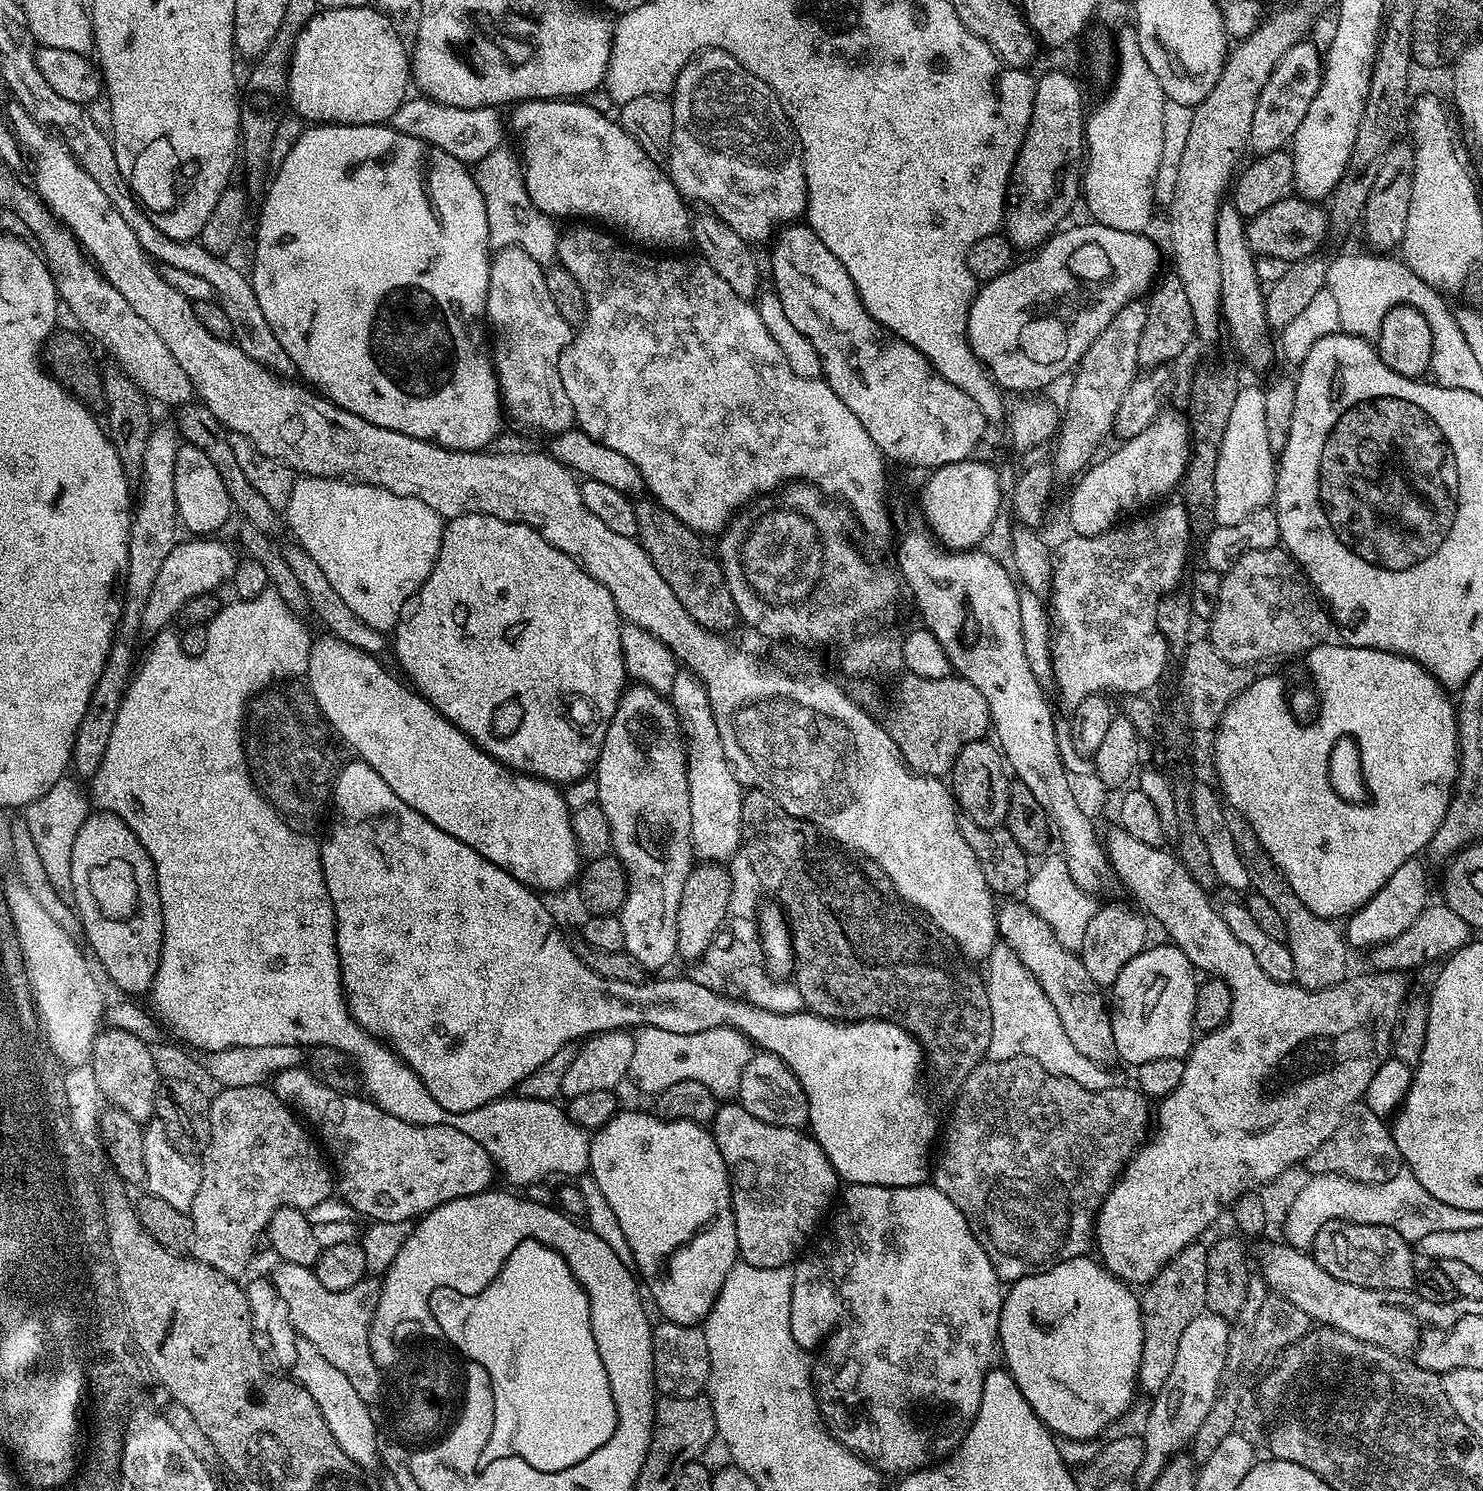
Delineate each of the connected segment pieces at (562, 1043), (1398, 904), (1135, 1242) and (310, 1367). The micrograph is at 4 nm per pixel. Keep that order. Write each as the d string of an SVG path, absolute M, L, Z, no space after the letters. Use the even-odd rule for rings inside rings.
M356 758L356 759L353 759L353 761L354 761L354 762L353 762L353 764L348 764L348 765L346 765L346 766L345 766L345 768L344 768L344 769L342 769L342 770L341 770L341 772L340 772L340 769L339 769L339 771L337 771L337 772L336 772L336 773L335 773L335 776L334 776L334 783L333 783L333 785L332 785L332 795L331 795L331 797L330 797L330 804L331 804L331 807L332 807L332 808L333 808L333 809L334 809L334 808L335 808L335 807L336 807L336 817L334 817L334 818L333 818L333 820L332 820L332 825L330 825L330 826L329 826L329 828L328 828L328 837L326 837L326 838L325 838L325 840L322 840L322 843L321 843L321 844L320 844L320 861L321 861L321 862L322 862L322 874L323 874L323 875L324 875L324 881L325 881L325 882L326 882L326 890L327 890L327 891L328 891L328 893L329 893L329 894L330 894L330 902L331 902L331 903L332 903L332 905L333 905L333 906L334 906L334 918L335 918L335 919L336 919L336 949L337 949L337 950L338 950L338 958L339 958L339 959L340 959L340 985L341 985L341 986L343 986L343 987L344 987L344 998L345 998L345 1000L347 1000L347 1002L348 1002L348 1012L349 1012L349 1014L351 1014L351 1016L352 1016L352 1017L353 1017L353 1018L354 1018L354 1019L355 1019L355 1020L356 1020L356 1023L357 1023L357 1024L359 1024L359 1025L360 1025L360 1027L361 1027L361 1029L363 1029L363 1031L365 1031L365 1032L367 1032L367 1033L368 1033L368 1035L369 1035L369 1036L374 1036L374 1037L376 1037L376 1039L377 1039L377 1040L379 1040L379 1041L381 1041L381 1042L386 1042L386 1043L387 1043L387 1045L388 1045L388 1047L389 1047L389 1048L391 1048L391 1049L392 1049L392 1051L393 1051L393 1052L395 1052L395 1053L396 1053L396 1055L397 1055L397 1056L399 1056L399 1057L400 1057L400 1059L401 1059L401 1060L403 1060L403 1061L404 1061L404 1063L405 1063L405 1064L409 1064L409 1066L410 1066L410 1067L411 1067L411 1068L412 1068L412 1069L413 1069L413 1070L414 1070L414 1074L418 1074L418 1078L419 1078L419 1079L420 1079L420 1080L421 1080L421 1082L423 1082L423 1083L424 1083L424 1085L425 1085L425 1086L426 1086L426 1090L430 1090L430 1098L434 1098L434 1102L438 1102L438 1106L442 1106L442 1107L444 1107L444 1108L445 1108L445 1109L446 1109L446 1110L448 1110L448 1111L452 1111L452 1112L464 1112L464 1111L470 1111L470 1110L476 1110L476 1109L477 1109L477 1108L479 1108L479 1107L482 1107L482 1106L486 1106L486 1104L487 1104L487 1103L490 1103L490 1102L492 1102L492 1101L496 1101L496 1100L497 1100L497 1099L499 1099L499 1098L500 1098L500 1097L507 1097L507 1096L508 1096L508 1095L509 1095L509 1093L511 1093L511 1092L512 1092L512 1091L513 1091L513 1090L516 1090L516 1089L519 1089L519 1086L520 1086L520 1083L522 1083L522 1081L523 1081L523 1080L524 1080L524 1079L526 1079L526 1077L527 1077L527 1076L529 1076L529 1075L530 1075L530 1074L534 1074L534 1070L538 1070L538 1066L542 1066L542 1062L546 1062L546 1061L547 1061L547 1060L549 1060L549 1059L550 1059L550 1058L554 1058L554 1057L555 1057L555 1056L556 1056L556 1055L557 1055L557 1054L558 1054L558 1050L562 1050L562 1049L563 1049L563 1048L566 1048L566 1047L569 1047L569 1045L571 1045L571 1044L572 1044L572 1043L573 1043L573 1042L572 1042L572 1041L571 1041L571 1040L576 1040L576 1041L575 1041L575 1042L580 1042L580 1041L583 1041L583 1040L584 1040L584 1039L585 1039L585 1038L587 1038L587 1037L590 1037L590 1036L595 1036L595 1035L596 1035L596 1033L597 1033L597 1032L614 1032L614 1031L617 1031L617 1030L639 1030L639 1029L642 1029L642 1028L657 1028L657 1029L658 1029L658 1030L670 1030L670 1034L698 1034L698 1033L699 1033L699 1032L701 1032L701 1031L702 1031L702 1030L712 1030L712 1029L714 1029L714 1028L733 1028L733 1029L734 1029L734 1030L738 1030L738 1031L739 1031L739 1032L740 1032L740 1033L742 1033L742 1035L744 1035L744 1037L746 1037L746 1038L747 1038L747 1040L748 1040L748 1041L749 1041L749 1042L751 1042L751 1043L752 1043L752 1044L753 1044L753 1045L755 1045L755 1047L756 1047L756 1048L757 1048L757 1049L759 1049L759 1051L762 1051L762 1052L770 1052L770 1053L772 1053L772 1055L773 1055L773 1056L776 1056L776 1057L777 1057L777 1058L778 1058L778 1059L780 1059L780 1060L781 1060L781 1061L782 1061L782 1062L786 1062L786 1066L787 1066L787 1067L788 1067L788 1068L789 1068L789 1069L790 1069L790 1071L792 1071L792 1073L793 1073L793 1074L794 1074L794 1078L798 1078L798 1082L799 1082L799 1083L800 1083L800 1085L801 1085L801 1086L802 1086L802 1090L803 1090L803 1091L804 1091L804 1093L805 1093L805 1094L806 1094L806 1098L807 1098L807 1099L808 1099L808 1123L807 1123L807 1127L808 1127L808 1128L809 1128L809 1129L810 1129L810 1135L811 1135L811 1137L812 1137L812 1139L814 1139L814 1140L816 1140L816 1141L817 1141L817 1142L818 1142L818 1146L822 1146L822 1150L823 1150L823 1151L824 1151L824 1153L825 1153L825 1154L826 1154L826 1158L830 1158L830 1166L834 1166L834 1170L835 1170L835 1171L836 1171L836 1174L837 1174L837 1177L839 1177L839 1179L840 1179L840 1180L841 1180L841 1181L844 1181L844 1182L847 1182L847 1183L848 1183L848 1184L865 1184L865 1185L866 1185L866 1186L886 1186L886 1187L887 1187L887 1188L905 1188L905 1187L906 1187L906 1186L918 1186L918 1185L919 1185L919 1184L922 1184L922 1183L925 1183L925 1181L927 1181L927 1180L928 1180L928 1179L929 1179L929 1176L930 1176L930 1157L931 1157L931 1156L932 1156L932 1155L933 1155L933 1152L934 1152L934 1145L935 1145L935 1144L936 1144L936 1143L937 1143L937 1140L938 1140L938 1128L937 1128L937 1132L936 1132L936 1116L935 1116L935 1114L934 1114L934 1113L932 1113L932 1108L931 1108L931 1106L930 1106L930 1105L928 1105L928 1100L927 1100L927 1098L926 1098L926 1097L924 1097L924 1092L923 1092L923 1090L922 1090L922 1089L920 1089L920 1068L921 1068L921 1072L922 1072L922 1065L923 1065L923 1064L924 1064L924 1063L925 1063L925 1060L926 1060L926 1057L925 1057L925 1055L924 1055L924 1053L923 1053L923 1052L921 1052L921 1051L920 1051L920 1043L918 1043L918 1041L916 1041L916 1039L915 1039L915 1038L913 1038L913 1037L912 1037L912 1036L911 1036L911 1034L910 1034L910 1033L909 1033L909 1032L907 1032L907 1031L906 1031L906 1030L902 1030L902 1026L898 1026L898 1025L897 1025L897 1024L891 1024L891 1023L890 1023L890 1022L889 1022L889 1021L888 1021L888 1020L853 1020L853 1021L851 1021L851 1022L837 1022L837 1021L835 1021L835 1020L827 1020L827 1019L826 1019L826 1018L822 1018L822 1017L821 1017L821 1016L816 1016L816 1015L815 1015L815 1014L813 1014L813 1012L810 1012L810 1011L807 1011L807 1010L805 1010L805 1011L803 1011L803 1012L795 1012L795 1013L794 1013L794 1014L770 1014L770 1010L762 1010L762 1006L754 1006L754 1005L753 1005L753 1004L752 1004L752 1003L751 1003L751 1002L750 1002L750 1001L748 1001L748 1000L745 1000L745 999L743 999L743 998L737 998L737 997L736 997L736 996L735 996L735 995L733 995L733 996L734 996L734 997L732 997L732 996L728 996L728 995L729 995L729 994L725 994L725 993L724 993L724 992L715 992L715 991L714 991L714 990L710 990L710 989L709 989L709 988L707 988L707 987L706 987L706 986L698 986L698 982L697 982L697 981L696 981L696 979L695 979L695 978L689 978L689 980L651 980L651 978L648 978L648 979L645 979L645 980L644 980L644 981L643 981L643 982L641 982L641 983L638 983L638 984L634 984L634 983L632 983L632 982L622 982L622 981L621 981L621 980L611 980L611 979L610 979L610 978L602 978L602 977L601 977L601 976L599 976L599 975L598 975L598 974L594 974L594 970L590 970L590 969L589 969L589 968L587 968L587 967L586 967L586 966L585 966L585 964L583 964L583 963L582 963L582 961L581 961L581 960L580 960L580 957L579 957L579 955L577 955L577 953L576 953L576 952L575 952L575 951L574 951L574 948L571 948L571 946L570 946L570 945L568 945L568 944L567 944L567 942L566 942L566 941L564 941L564 936L563 936L563 934L562 934L562 933L560 933L560 928L559 928L559 926L558 926L558 925L556 925L556 920L555 920L555 918L554 918L554 917L552 917L552 912L551 912L551 910L550 910L550 909L548 909L548 908L547 908L547 906L546 906L546 905L544 905L544 904L543 904L543 902L542 902L542 901L540 901L540 900L539 900L539 898L540 898L540 899L541 899L541 897L540 897L540 896L539 896L539 895L537 895L537 893L536 893L536 892L535 892L535 891L533 891L533 889L531 889L531 888L529 888L529 887L528 887L528 885L526 885L526 884L523 884L523 882L522 882L522 881L520 881L520 880L519 880L519 879L518 879L518 878L514 878L514 877L513 877L513 876L512 876L512 875L510 875L510 874L509 874L509 873L508 873L508 872L507 872L507 871L506 871L506 870L502 870L502 869L501 869L501 868L499 868L499 867L498 867L498 866L494 866L494 865L493 865L493 864L491 864L491 862L489 862L489 860L484 860L484 859L483 859L483 858L482 858L482 854L478 854L478 850L470 850L470 846L466 846L466 842L458 842L458 838L450 838L450 834L446 834L446 830L438 830L438 826L434 826L434 822L430 822L430 821L429 821L429 820L427 820L427 818L426 818L426 817L424 817L424 816L423 816L423 815L422 815L422 814L418 814L418 810L414 810L414 809L413 809L413 808L411 808L411 807L410 807L410 806L406 806L406 802L402 802L402 798L398 798L398 794L394 794L394 790L390 790L390 786L386 786L386 782L385 782L385 781L384 781L384 780L383 780L383 779L382 779L382 778L381 778L381 777L380 777L380 775L379 775L379 774L378 774L378 773L376 773L376 771L375 771L375 770L374 770L374 769L373 769L373 768L371 768L371 766L369 766L369 765L368 765L368 764L366 764L366 763L364 763L364 761L363 761L363 760L361 760L361 759L359 759L359 758Z
M1412 857L1398 866L1387 879L1386 885L1374 894L1374 898L1351 914L1345 923L1347 926L1344 926L1345 941L1351 947L1365 950L1376 947L1377 944L1393 940L1413 925L1418 914L1427 907L1430 898L1426 870L1421 862L1419 857Z
M1113 826L1109 830L1108 842L1106 840L1106 853L1113 873L1117 877L1120 875L1120 880L1128 887L1129 894L1141 904L1139 907L1149 917L1152 915L1160 923L1161 930L1168 935L1165 937L1175 944L1178 950L1182 950L1182 954L1186 954L1186 958L1190 958L1193 968L1207 974L1209 977L1226 981L1232 991L1232 1009L1228 1015L1228 1020L1222 1027L1217 1028L1214 1032L1201 1035L1193 1043L1192 1051L1188 1053L1184 1060L1182 1082L1171 1094L1159 1101L1160 1109L1157 1112L1155 1109L1154 1124L1157 1124L1160 1129L1153 1134L1152 1141L1150 1141L1150 1136L1147 1142L1141 1143L1140 1147L1133 1152L1132 1159L1124 1165L1124 1171L1120 1173L1116 1183L1109 1189L1107 1199L1100 1203L1100 1210L1096 1213L1094 1248L1095 1251L1100 1251L1100 1256L1098 1255L1099 1263L1107 1268L1111 1276L1118 1277L1129 1286L1137 1286L1136 1284L1140 1284L1139 1286L1148 1285L1159 1274L1161 1268L1167 1265L1169 1260L1173 1260L1187 1244L1197 1243L1203 1237L1200 1235L1223 1212L1225 1215L1237 1200L1247 1197L1251 1193L1248 1192L1251 1188L1278 1179L1287 1168L1292 1168L1295 1164L1303 1165L1308 1156L1314 1154L1314 1150L1318 1150L1318 1146L1322 1146L1322 1142L1326 1142L1326 1138L1330 1138L1330 1134L1334 1134L1334 1130L1338 1130L1338 1126L1348 1115L1352 1105L1363 1097L1364 1092L1370 1085L1370 1080L1378 1072L1378 1068L1382 1066L1385 1060L1389 1059L1390 1053L1393 1051L1393 1033L1398 1027L1401 1009L1404 1008L1410 996L1408 984L1404 981L1405 977L1399 972L1373 971L1372 976L1355 976L1355 974L1352 974L1341 980L1339 984L1329 988L1319 988L1313 992L1308 988L1301 988L1295 982L1291 984L1274 982L1274 978L1270 978L1270 974L1265 974L1262 966L1258 966L1258 958L1254 958L1250 946L1246 946L1246 942L1238 942L1238 938L1234 938L1230 926L1226 926L1226 922L1222 918L1220 908L1217 905L1212 905L1212 900L1208 897L1211 895L1202 886L1198 886L1198 882L1194 882L1194 878L1190 878L1190 870L1186 870L1186 866L1182 866L1182 862L1176 857L1175 851L1168 849L1167 852L1166 849L1167 847L1164 846L1159 848L1146 846L1146 842L1138 842L1138 838L1126 834L1126 830L1119 826ZM1120 1195L1129 1196L1130 1199L1137 1200L1142 1207L1148 1209L1145 1212L1136 1212L1133 1216L1128 1212L1116 1212L1116 1208L1111 1202L1118 1199Z
M297 1343L294 1365L296 1383L305 1388L310 1398L314 1398L330 1434L334 1434L334 1442L342 1446L346 1458L365 1470L371 1470L376 1464L376 1422L372 1418L370 1405L358 1398L358 1390L354 1390L350 1378L346 1378L338 1366L330 1366L330 1362L318 1354L313 1344Z

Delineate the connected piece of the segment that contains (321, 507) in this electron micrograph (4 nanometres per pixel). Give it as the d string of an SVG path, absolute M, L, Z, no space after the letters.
M301 475L292 485L286 524L296 535L295 543L304 548L314 562L318 562L338 598L342 598L342 602L346 602L346 606L350 606L366 626L388 634L400 623L402 613L436 565L445 521L418 498L406 498L373 484L349 482L344 478Z

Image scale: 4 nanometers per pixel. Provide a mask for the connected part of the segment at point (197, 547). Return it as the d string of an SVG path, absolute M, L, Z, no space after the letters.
M187 538L181 539L166 554L166 562L158 569L158 578L144 604L143 627L159 629L171 616L179 617L190 598L215 593L219 584L226 585L233 579L238 563L237 549L231 543L220 538Z

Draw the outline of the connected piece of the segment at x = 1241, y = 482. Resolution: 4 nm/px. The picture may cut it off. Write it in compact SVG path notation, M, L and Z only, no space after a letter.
M1260 386L1241 387L1234 406L1230 406L1230 422L1226 422L1226 435L1222 438L1222 450L1214 470L1214 498L1210 505L1211 511L1216 511L1215 523L1222 527L1234 526L1259 508L1269 507L1276 495L1277 461L1266 438L1264 391Z

